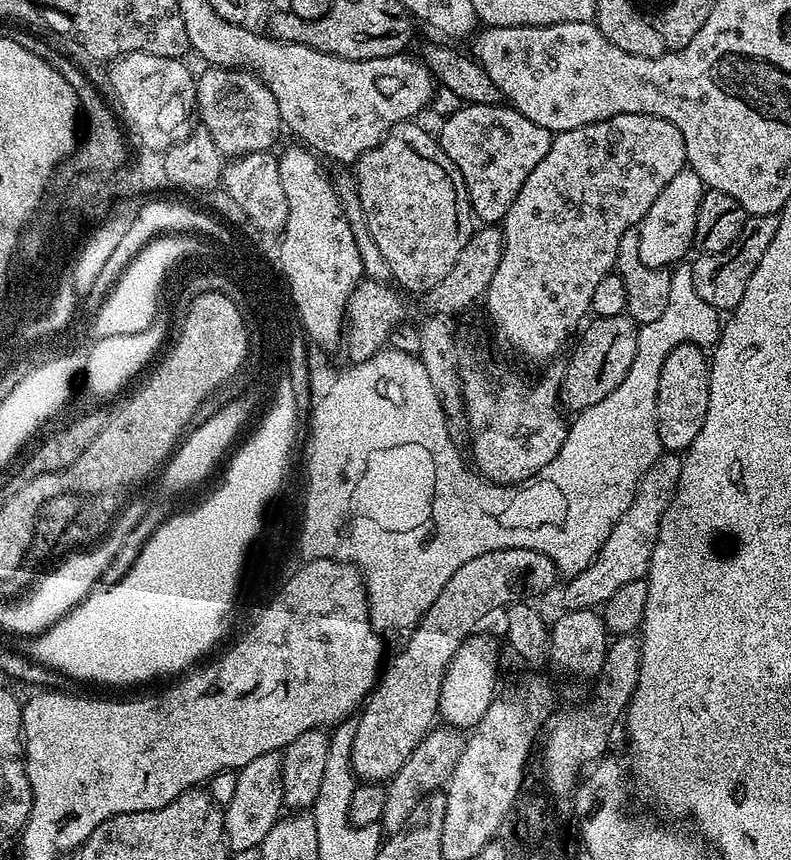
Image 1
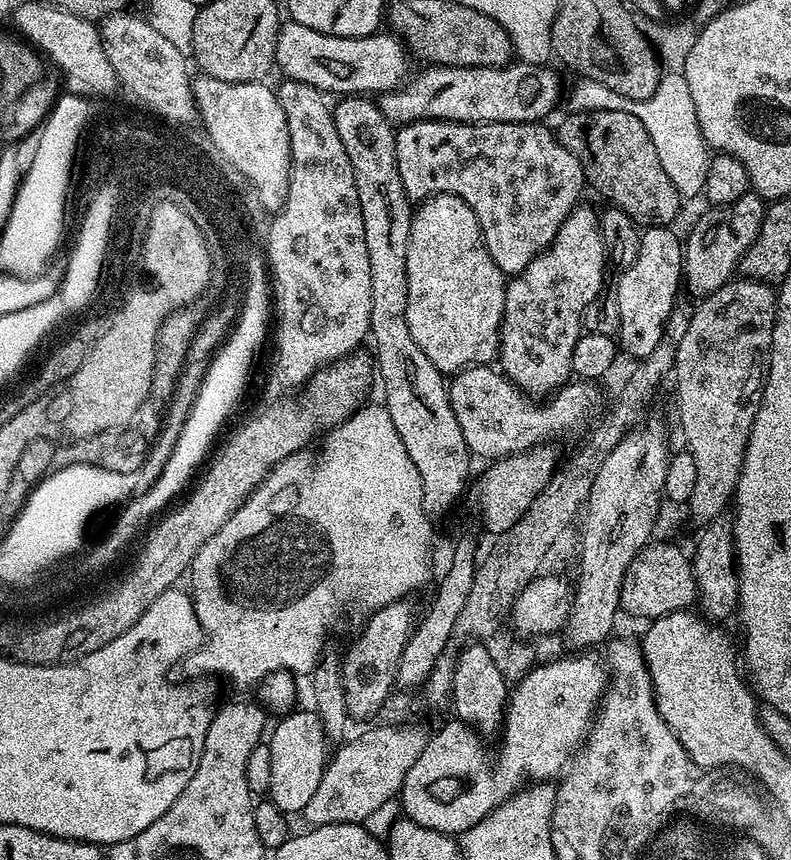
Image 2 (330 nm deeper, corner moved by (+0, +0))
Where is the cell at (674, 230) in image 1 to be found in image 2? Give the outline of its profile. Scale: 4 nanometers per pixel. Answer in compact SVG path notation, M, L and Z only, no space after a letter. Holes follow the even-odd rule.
M648 226L643 229L640 237L640 249L634 262L619 273L620 281L616 284L616 316L620 319L620 336L618 344L625 353L643 358L654 352L659 339L664 335L666 320L670 318L671 308L674 307L682 292L682 273L684 270L684 249L681 237L672 233L668 226Z

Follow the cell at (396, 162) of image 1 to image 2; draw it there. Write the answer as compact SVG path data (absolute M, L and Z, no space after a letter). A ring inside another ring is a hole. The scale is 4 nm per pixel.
M441 194L440 196L430 196L423 201L412 213L412 225L410 226L410 246L406 250L406 326L410 326L410 338L418 342L422 354L434 362L434 366L439 372L445 374L455 374L464 368L475 368L477 366L488 366L497 359L500 351L500 323L504 317L504 303L506 302L506 276L490 258L490 250L484 245L484 235L480 229L478 218L470 206L457 196Z

